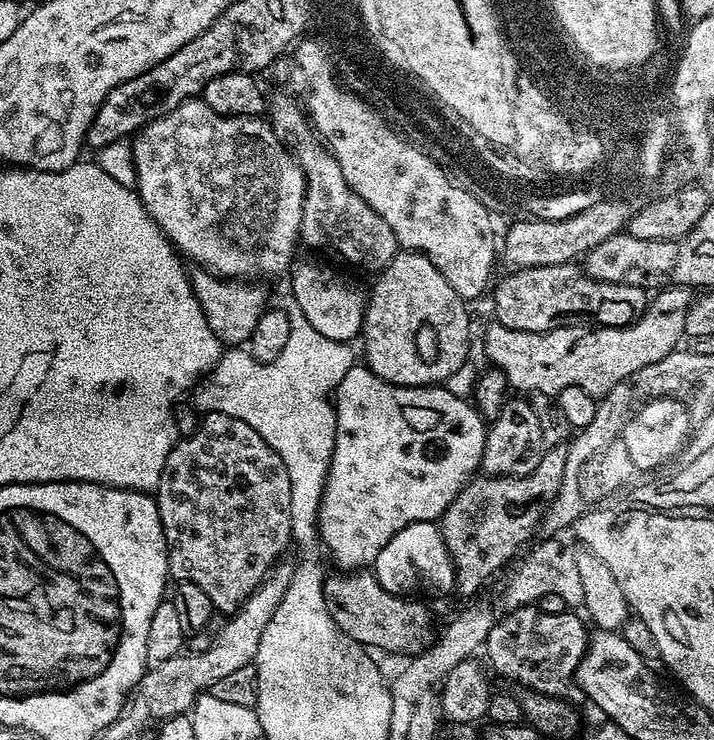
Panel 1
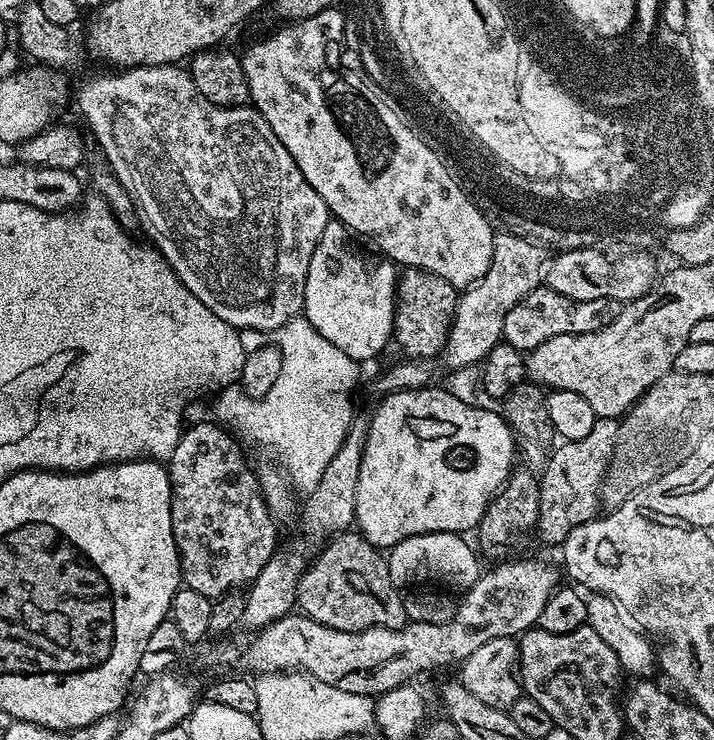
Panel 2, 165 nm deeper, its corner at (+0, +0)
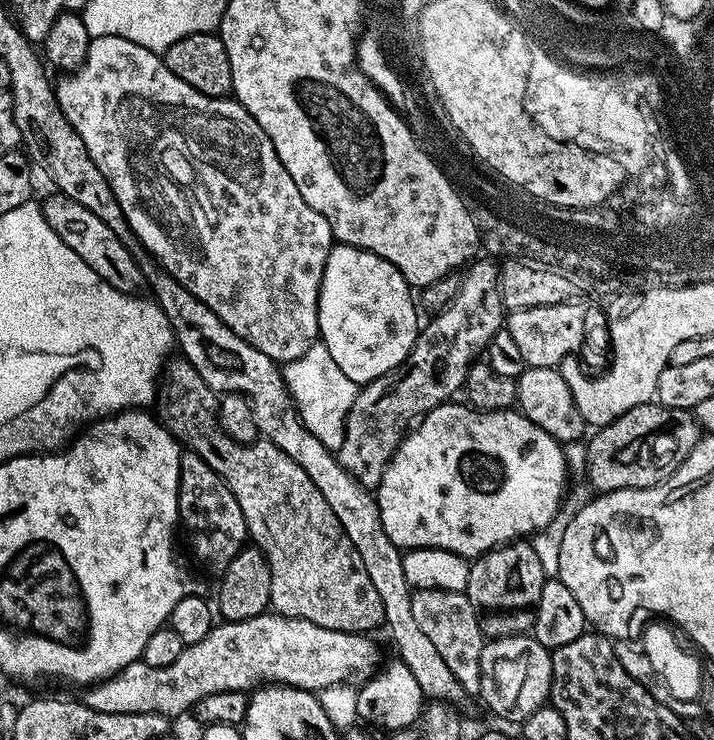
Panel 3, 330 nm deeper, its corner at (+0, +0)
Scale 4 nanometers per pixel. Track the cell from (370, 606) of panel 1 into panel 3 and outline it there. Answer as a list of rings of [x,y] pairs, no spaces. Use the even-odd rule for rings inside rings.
[[[172,358],[167,361],[158,384],[158,400],[164,403],[168,411],[166,427],[174,433],[181,445],[190,446],[201,458],[226,482],[226,486],[238,498],[238,506],[242,506],[242,514],[246,518],[246,526],[251,543],[263,552],[270,566],[270,605],[273,613],[290,618],[298,618],[306,622],[314,622],[314,626],[322,626],[326,630],[342,630],[343,632],[371,633],[371,628],[384,624],[382,598],[378,598],[378,590],[370,582],[370,574],[366,574],[366,566],[362,566],[362,558],[358,550],[354,550],[354,542],[346,538],[346,530],[338,518],[334,518],[334,510],[330,510],[330,502],[310,482],[310,474],[294,462],[278,446],[263,438],[255,444],[239,444],[220,425],[218,419],[217,393],[202,382],[202,374],[190,366],[183,358]]]

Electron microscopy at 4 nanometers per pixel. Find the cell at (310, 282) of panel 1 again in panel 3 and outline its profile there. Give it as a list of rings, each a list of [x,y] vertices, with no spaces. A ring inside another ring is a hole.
[[[333,243],[320,283],[319,339],[350,382],[357,386],[374,382],[397,371],[408,357],[422,327],[412,295],[404,275],[386,258],[358,246]]]

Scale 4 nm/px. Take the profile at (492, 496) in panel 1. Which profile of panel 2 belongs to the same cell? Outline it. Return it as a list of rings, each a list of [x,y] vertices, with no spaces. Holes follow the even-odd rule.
[[[612,418],[597,419],[594,430],[590,430],[586,438],[561,443],[561,448],[549,458],[544,473],[539,473],[540,497],[535,531],[540,532],[546,543],[563,545],[570,530],[582,526],[587,520],[597,519],[596,507],[602,504],[602,485],[618,448],[616,424],[617,421]]]

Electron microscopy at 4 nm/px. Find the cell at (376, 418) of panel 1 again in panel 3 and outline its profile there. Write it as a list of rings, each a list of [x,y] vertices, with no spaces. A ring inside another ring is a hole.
[[[440,404],[434,411],[426,413],[423,420],[405,436],[404,441],[393,454],[391,462],[386,466],[386,474],[382,474],[382,482],[374,489],[378,510],[382,514],[382,527],[386,529],[390,542],[394,542],[402,550],[441,548],[465,558],[483,556],[484,553],[502,544],[510,544],[521,538],[532,538],[535,532],[550,527],[552,519],[560,512],[560,499],[564,496],[564,483],[568,480],[568,464],[564,461],[563,451],[565,452],[565,449],[560,441],[546,434],[546,430],[542,430],[534,422],[530,422],[530,418],[526,418],[519,410],[483,412],[467,404]]]

